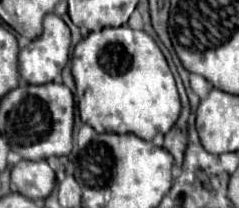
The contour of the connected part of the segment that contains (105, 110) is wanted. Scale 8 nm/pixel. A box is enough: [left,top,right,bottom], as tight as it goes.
[71,25,181,141]

